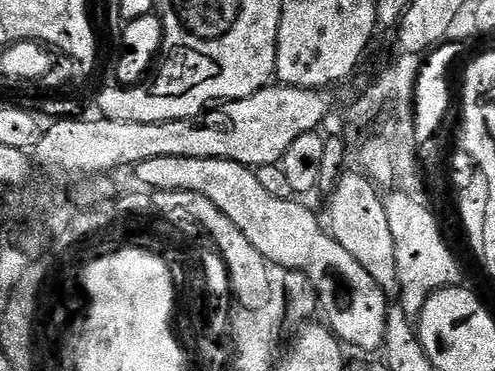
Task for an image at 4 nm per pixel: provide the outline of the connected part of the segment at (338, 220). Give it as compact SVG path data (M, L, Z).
M346 171L339 176L332 192L334 193L330 205L330 225L328 221L331 236L337 239L348 255L352 255L360 263L388 297L399 296L395 241L379 188L365 174Z

